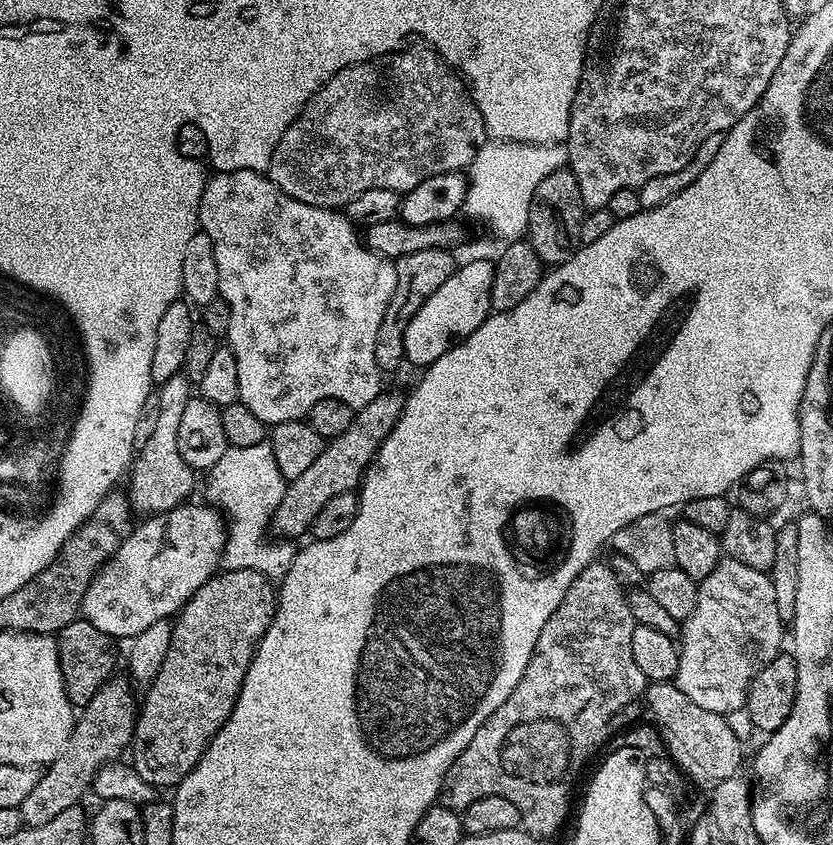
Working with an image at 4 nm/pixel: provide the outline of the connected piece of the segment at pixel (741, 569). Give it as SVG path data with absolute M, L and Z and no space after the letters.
M721 559L720 565L710 573L710 575L698 584L698 602L694 606L694 614L690 614L690 618L683 621L682 633L679 635L680 661L678 662L678 674L674 683L680 688L682 694L686 694L690 702L696 702L702 706L704 710L719 712L721 714L731 714L745 707L748 703L748 691L752 685L753 678L756 677L766 665L772 661L775 656L781 655L782 648L780 643L786 640L786 624L781 620L778 614L778 602L774 598L774 586L772 585L772 577L767 572L759 572L750 566L742 566L742 562Z

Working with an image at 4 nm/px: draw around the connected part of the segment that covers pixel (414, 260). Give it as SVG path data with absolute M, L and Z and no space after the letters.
M423 248L414 250L414 254L406 254L398 258L396 266L396 289L392 300L386 306L386 314L382 318L382 326L378 330L378 342L376 343L376 361L381 373L388 374L395 370L399 364L405 363L404 358L404 335L406 326L410 326L410 320L414 314L418 314L418 308L450 274L454 274L458 267L458 260L452 257L453 253L447 248Z

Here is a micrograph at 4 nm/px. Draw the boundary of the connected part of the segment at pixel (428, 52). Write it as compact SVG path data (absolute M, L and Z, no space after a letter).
M416 42L413 48L401 47L395 52L389 52L386 56L377 56L375 60L364 60L361 64L351 64L344 68L330 82L326 82L310 98L310 102L298 114L298 118L282 134L274 154L270 158L270 166L267 170L268 179L272 180L290 198L298 198L298 202L306 202L310 206L319 208L343 209L351 200L358 198L365 190L394 190L401 194L414 190L418 182L426 182L426 178L434 178L434 174L446 174L447 172L459 172L467 169L469 164L478 154L479 148L486 141L484 119L476 104L472 101L472 94L468 91L463 79L437 54L435 48Z

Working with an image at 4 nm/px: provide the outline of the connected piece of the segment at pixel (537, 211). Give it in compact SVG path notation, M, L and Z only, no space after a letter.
M571 169L548 174L536 187L529 210L527 237L532 249L546 266L559 266L569 259L581 245L581 226L586 209L581 190Z

